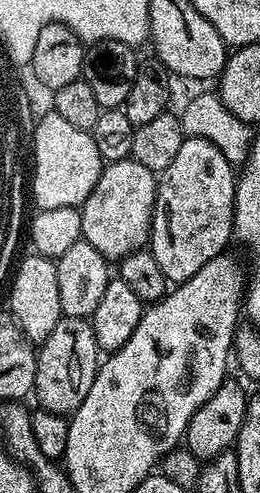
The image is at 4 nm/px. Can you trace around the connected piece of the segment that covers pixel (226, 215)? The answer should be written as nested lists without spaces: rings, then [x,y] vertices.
[[[186,137],[181,142],[181,150],[169,166],[161,173],[155,190],[155,209],[151,219],[151,239],[149,251],[157,258],[161,274],[168,282],[184,284],[205,262],[224,255],[228,251],[227,243],[232,243],[235,226],[235,181],[237,172],[233,165],[205,138]]]

